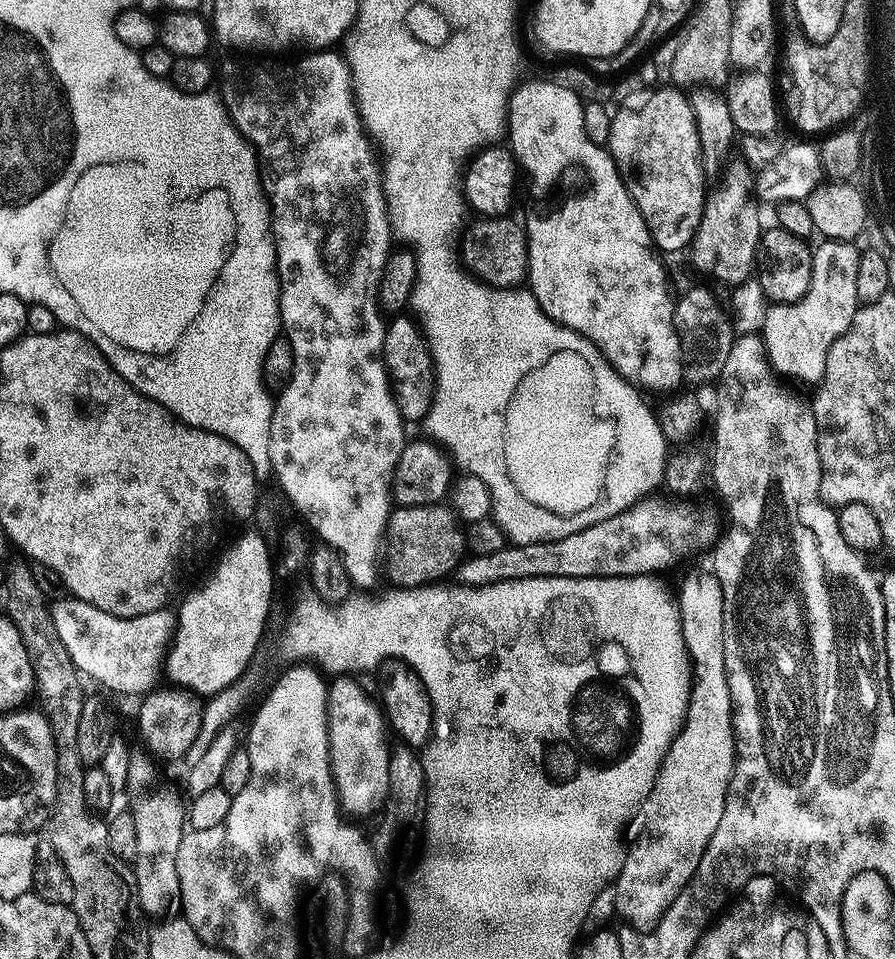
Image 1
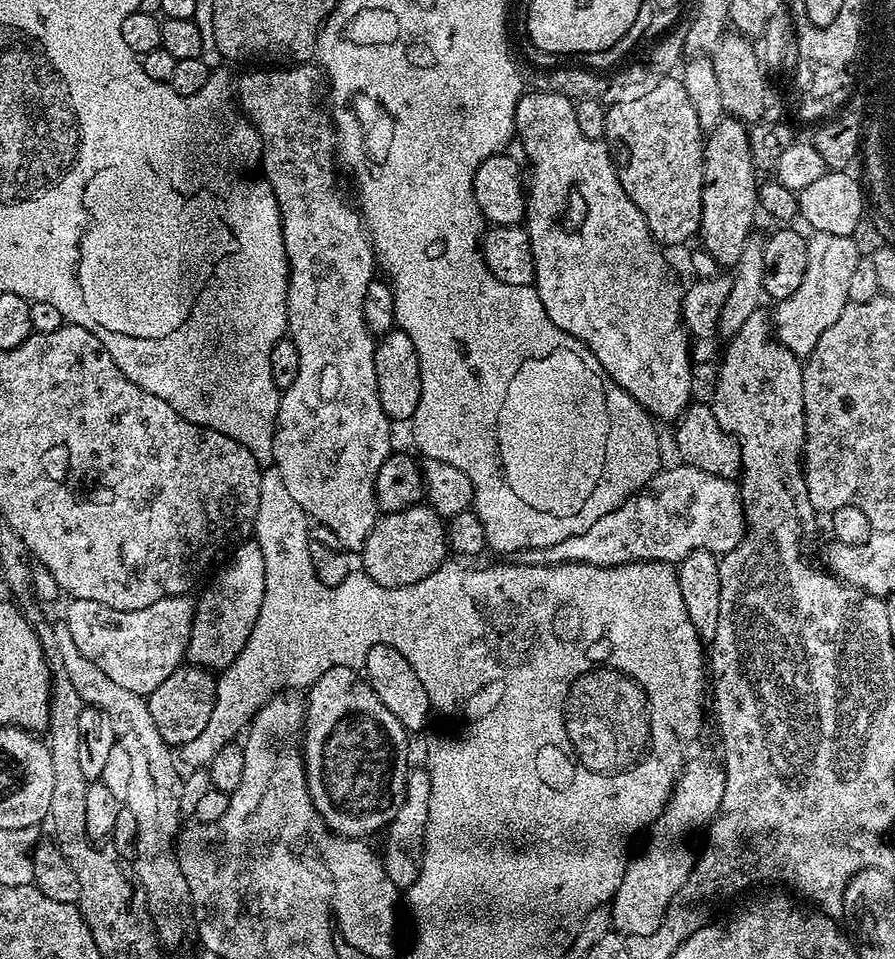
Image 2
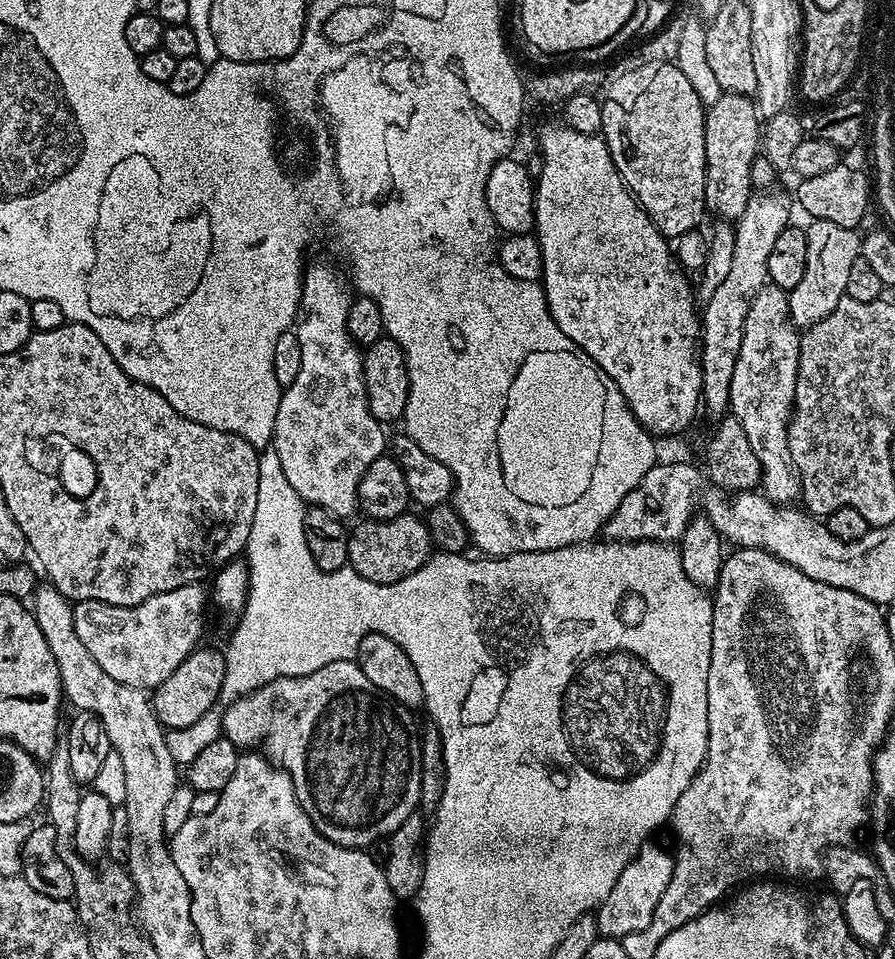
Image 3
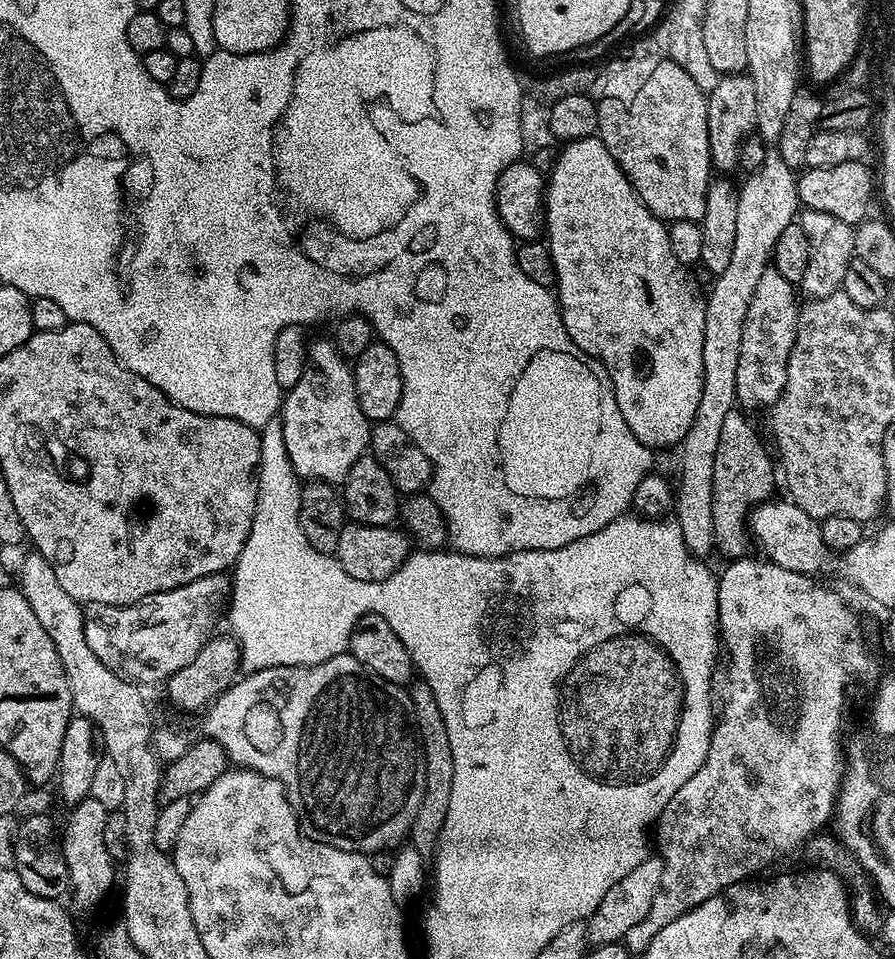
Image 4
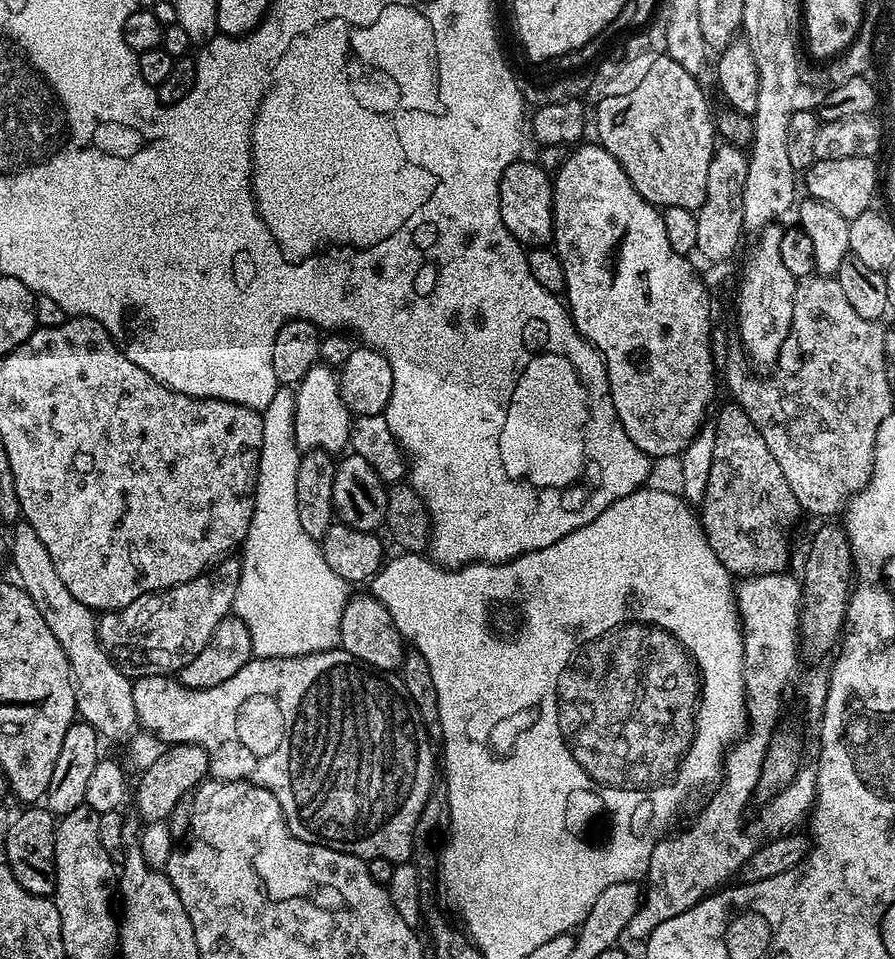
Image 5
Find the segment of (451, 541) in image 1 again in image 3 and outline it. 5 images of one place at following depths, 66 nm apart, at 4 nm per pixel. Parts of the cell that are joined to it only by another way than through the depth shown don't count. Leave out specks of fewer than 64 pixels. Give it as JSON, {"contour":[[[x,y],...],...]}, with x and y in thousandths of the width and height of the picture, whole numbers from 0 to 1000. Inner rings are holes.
{"contour":[[[453,536],[435,542],[403,541],[403,546],[398,552],[394,550],[389,557],[389,588],[391,591],[404,603],[423,609],[439,609],[458,599],[463,599],[463,594],[467,594],[483,581],[485,568],[483,555],[478,552],[477,545],[470,539],[468,542],[467,539],[460,537]]]}

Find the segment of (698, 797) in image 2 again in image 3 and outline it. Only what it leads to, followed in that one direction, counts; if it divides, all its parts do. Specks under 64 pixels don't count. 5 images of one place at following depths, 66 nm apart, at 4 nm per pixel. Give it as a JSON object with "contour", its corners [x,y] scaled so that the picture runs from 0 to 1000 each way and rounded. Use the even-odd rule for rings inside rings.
{"contour":[[[721,878],[706,898],[691,911],[691,920],[686,920],[686,928],[677,932],[677,936],[665,948],[667,970],[675,978],[692,978],[708,970],[722,970],[726,957],[731,957],[731,949],[735,949],[735,941],[740,932],[744,932],[744,924],[749,924],[749,916],[753,911],[755,898],[752,889],[746,888],[737,880]]]}

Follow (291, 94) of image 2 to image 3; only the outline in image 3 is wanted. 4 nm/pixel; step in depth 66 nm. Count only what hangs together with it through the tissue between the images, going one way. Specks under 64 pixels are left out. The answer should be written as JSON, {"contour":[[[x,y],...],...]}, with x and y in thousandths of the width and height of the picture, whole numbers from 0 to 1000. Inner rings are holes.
{"contour":[[[349,275],[341,278],[335,301],[337,328],[330,339],[333,361],[337,361],[337,386],[323,405],[313,410],[311,432],[306,436],[306,453],[303,470],[311,473],[315,482],[315,494],[320,494],[324,507],[333,511],[341,527],[362,530],[381,540],[399,537],[400,507],[404,494],[418,482],[418,478],[430,474],[430,443],[413,430],[413,419],[407,401],[407,373],[403,360],[391,352],[387,344],[387,332],[396,312],[391,292],[371,275]]]}

